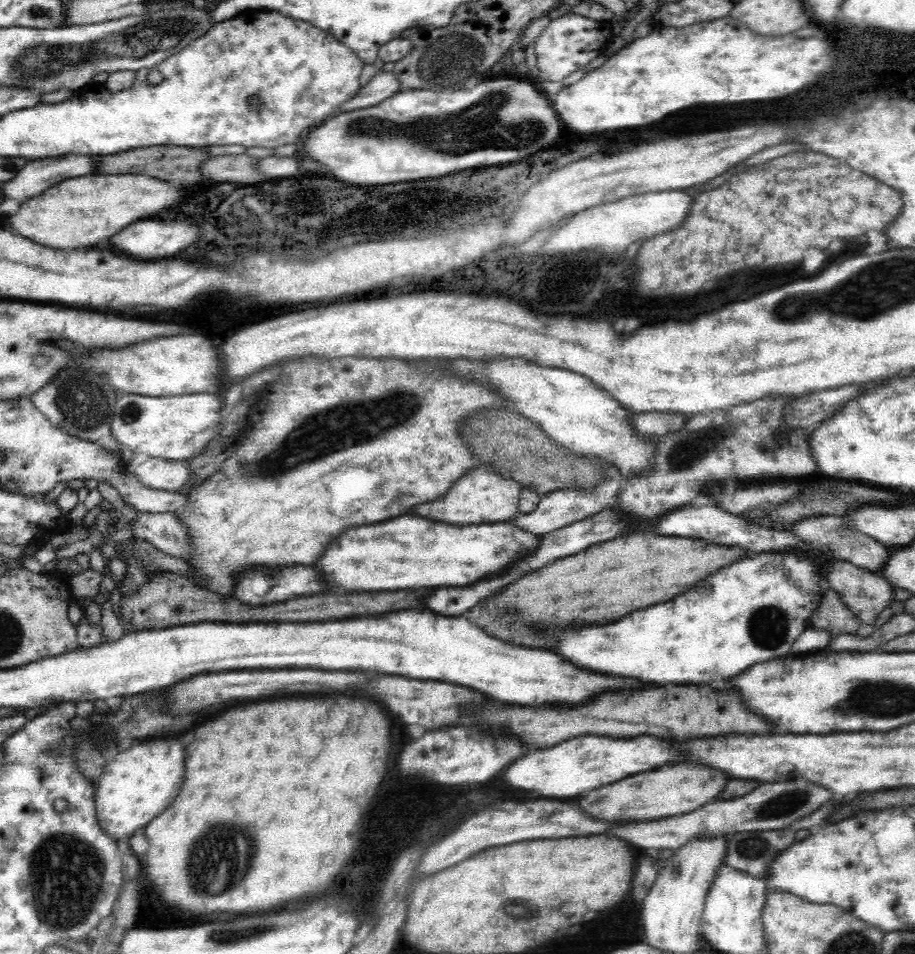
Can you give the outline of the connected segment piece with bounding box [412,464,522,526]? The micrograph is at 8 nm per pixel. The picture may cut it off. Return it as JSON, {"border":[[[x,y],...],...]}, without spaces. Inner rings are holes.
{"border":[[[477,464],[468,474],[465,474],[440,497],[440,500],[416,506],[416,514],[426,516],[426,519],[436,523],[447,523],[457,526],[468,526],[477,523],[506,523],[517,513],[521,494],[521,483],[512,477],[503,477],[488,465]],[[442,504],[442,510],[438,508]]]}

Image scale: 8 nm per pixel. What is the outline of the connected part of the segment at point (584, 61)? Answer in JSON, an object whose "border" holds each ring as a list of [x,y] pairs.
{"border":[[[576,13],[556,18],[554,22],[542,30],[542,34],[535,45],[535,52],[538,55],[537,68],[543,80],[551,82],[562,82],[563,78],[577,68],[587,65],[597,58],[602,51],[612,42],[612,22],[592,21]]]}

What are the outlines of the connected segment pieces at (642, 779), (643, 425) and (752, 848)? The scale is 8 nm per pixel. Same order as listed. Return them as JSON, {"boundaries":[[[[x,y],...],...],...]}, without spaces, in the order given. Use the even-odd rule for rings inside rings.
{"boundaries":[[[[694,762],[676,764],[676,766],[672,764],[672,766],[654,768],[646,774],[636,774],[636,776],[616,782],[612,786],[604,786],[600,790],[588,792],[586,796],[582,796],[578,800],[578,804],[580,804],[580,808],[588,810],[592,816],[604,818],[604,820],[614,820],[614,822],[620,822],[620,820],[624,820],[624,822],[626,820],[651,821],[688,814],[688,812],[702,808],[704,804],[718,799],[724,801],[746,796],[762,783],[764,782],[746,779],[728,780],[724,772],[720,772],[718,768],[712,768],[712,766],[704,766],[704,764],[694,764]],[[720,794],[724,794],[724,796],[720,796]]],[[[652,411],[644,414],[633,413],[630,416],[632,426],[643,437],[658,436],[664,438],[678,430],[684,430],[688,424],[687,415],[669,411]]],[[[793,822],[790,826],[785,826],[780,830],[756,830],[749,833],[736,833],[727,840],[723,862],[754,877],[765,878],[773,858],[795,841],[794,833],[798,829],[800,829],[800,824]]]]}

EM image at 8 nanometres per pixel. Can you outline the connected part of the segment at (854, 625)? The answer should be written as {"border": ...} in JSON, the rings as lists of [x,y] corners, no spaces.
{"border":[[[829,585],[820,590],[819,601],[809,614],[807,624],[808,628],[823,630],[832,638],[842,634],[856,635],[864,625],[842,601],[842,595]]]}

